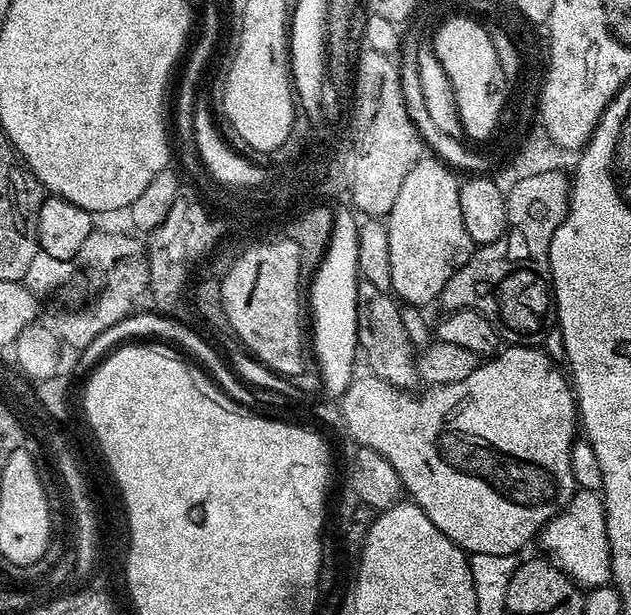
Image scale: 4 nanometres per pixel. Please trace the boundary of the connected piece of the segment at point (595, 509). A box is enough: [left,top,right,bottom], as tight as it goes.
[540,489,611,589]

